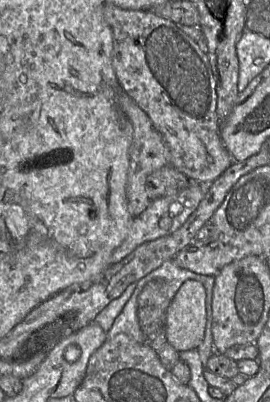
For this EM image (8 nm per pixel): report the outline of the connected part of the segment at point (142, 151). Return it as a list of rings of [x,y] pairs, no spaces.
[[[121,93],[120,104],[125,115],[132,123],[134,130],[133,141],[129,151],[130,162],[126,196],[128,211],[131,216],[135,218],[143,213],[151,202],[145,188],[147,177],[155,170],[170,165],[170,152],[163,136],[155,129],[147,113],[144,112],[127,93]]]

